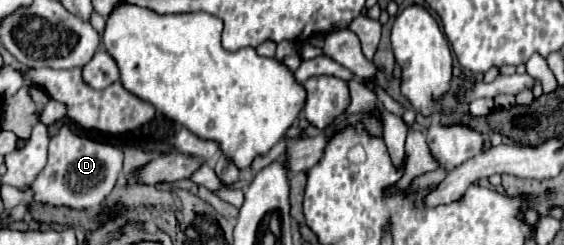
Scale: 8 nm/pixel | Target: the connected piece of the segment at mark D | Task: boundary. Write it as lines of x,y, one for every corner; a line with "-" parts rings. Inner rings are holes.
67,124
49,142
47,166
31,184
33,200
53,206
69,206
77,210
97,210
113,190
123,166
123,152
111,144
99,144
71,132

